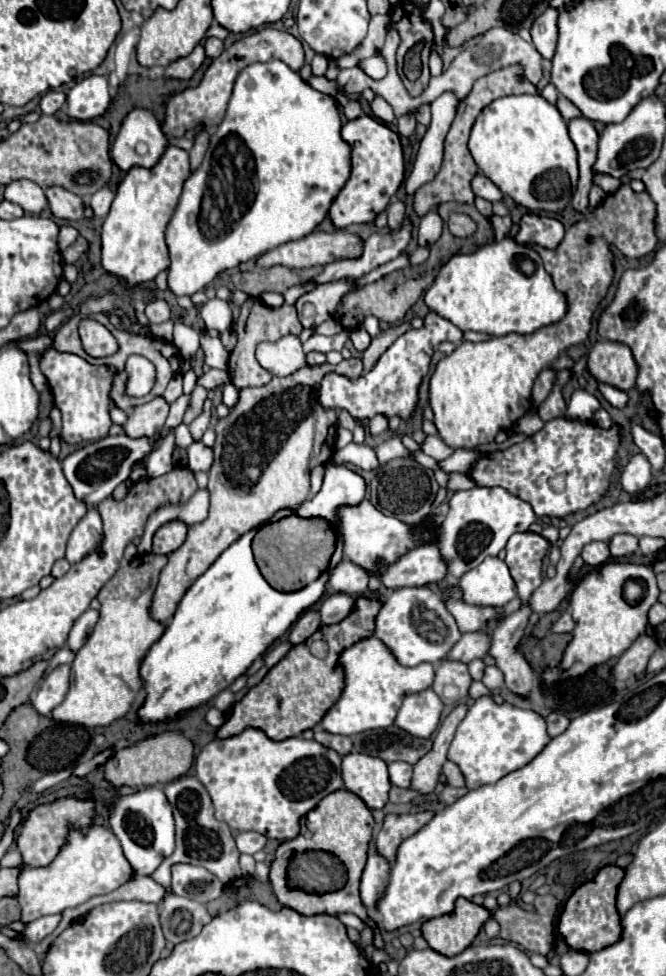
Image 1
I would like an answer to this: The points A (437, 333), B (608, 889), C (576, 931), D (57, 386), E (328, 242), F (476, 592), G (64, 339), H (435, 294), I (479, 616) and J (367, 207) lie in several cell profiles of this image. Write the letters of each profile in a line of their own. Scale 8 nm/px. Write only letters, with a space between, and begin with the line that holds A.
A
B C
D
E
F
G
H
I
J

